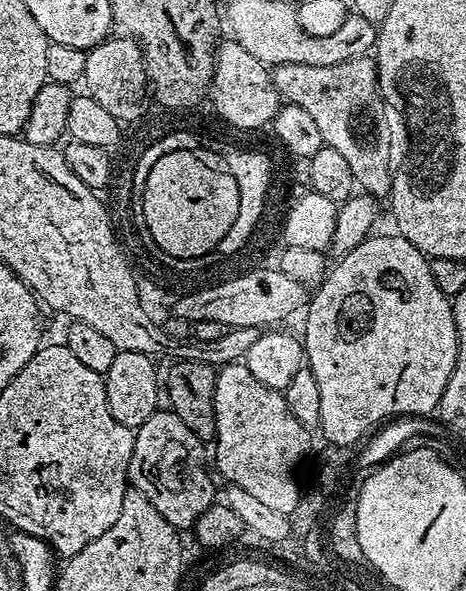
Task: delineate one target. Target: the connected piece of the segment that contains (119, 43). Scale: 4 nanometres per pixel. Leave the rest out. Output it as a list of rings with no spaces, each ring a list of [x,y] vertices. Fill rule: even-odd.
[[[111,36],[87,52],[85,74],[82,79],[86,93],[99,102],[109,114],[117,118],[120,123],[127,124],[137,119],[143,112],[143,100],[147,95],[147,74],[143,67],[143,52],[131,37]]]

